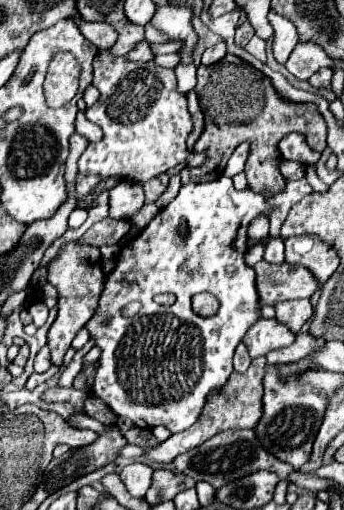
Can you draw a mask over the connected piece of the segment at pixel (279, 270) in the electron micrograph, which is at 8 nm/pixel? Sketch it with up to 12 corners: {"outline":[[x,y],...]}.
{"outline":[[254,265],[262,305],[306,299],[320,291],[302,265]]}

